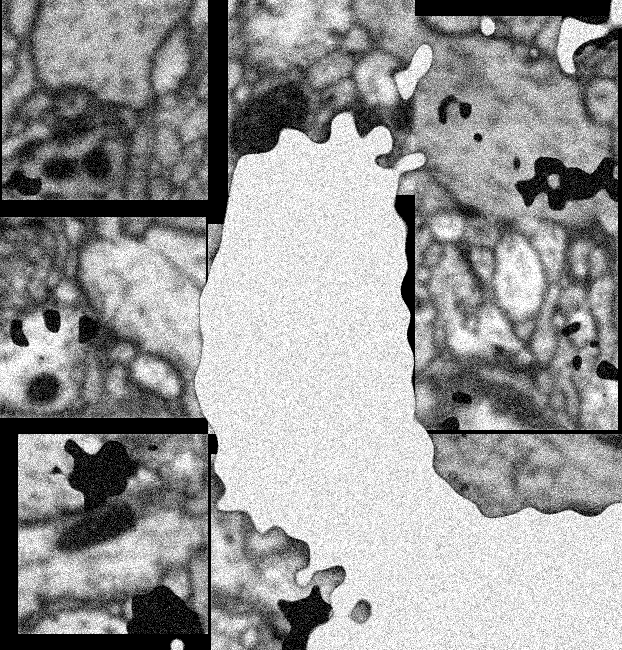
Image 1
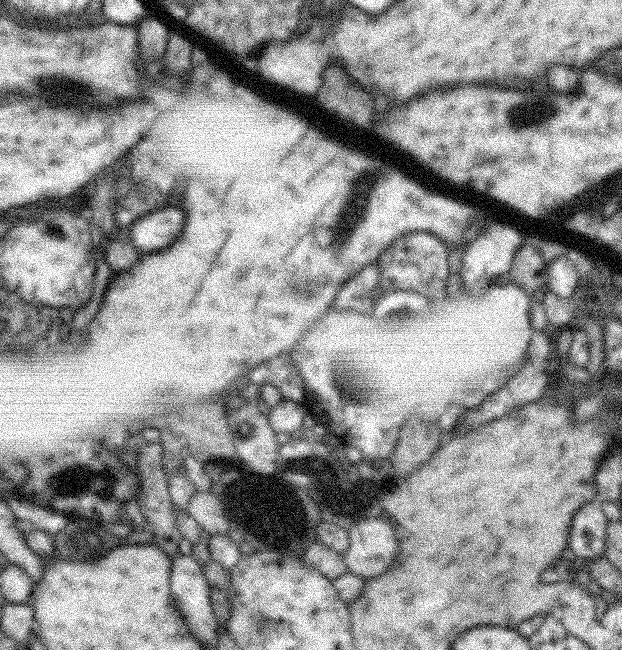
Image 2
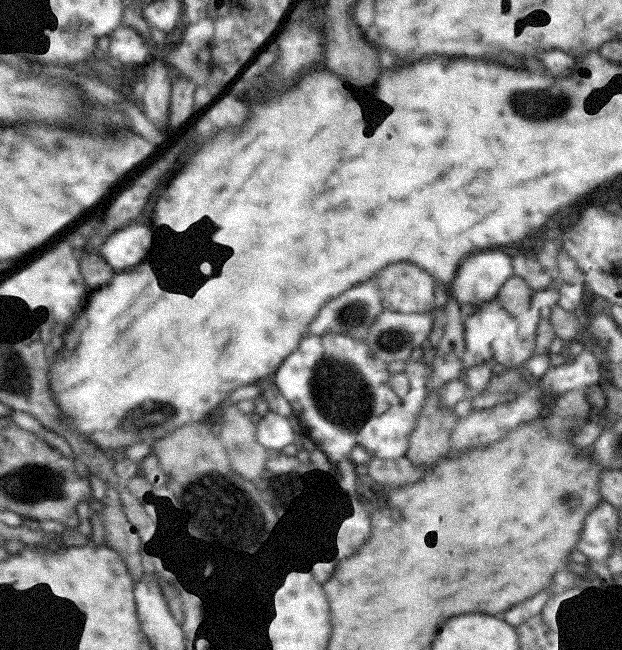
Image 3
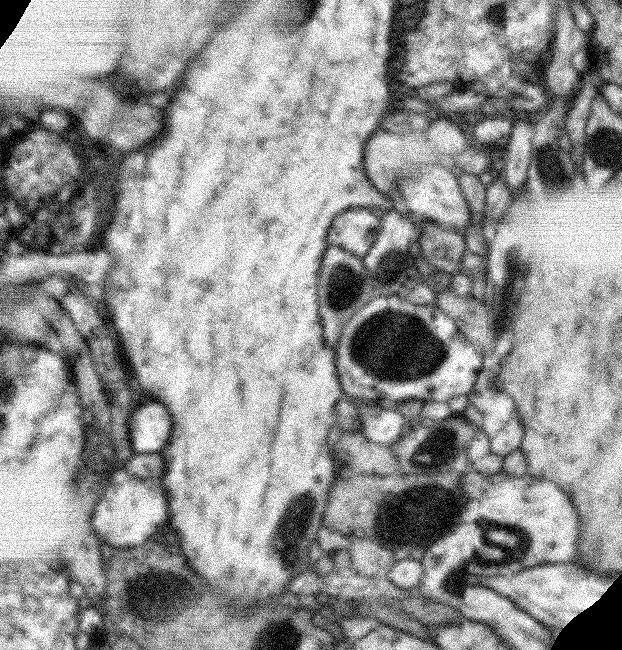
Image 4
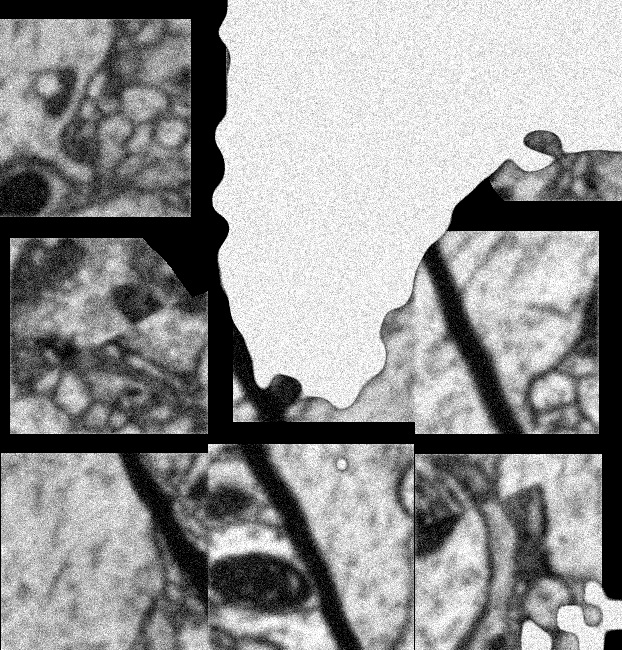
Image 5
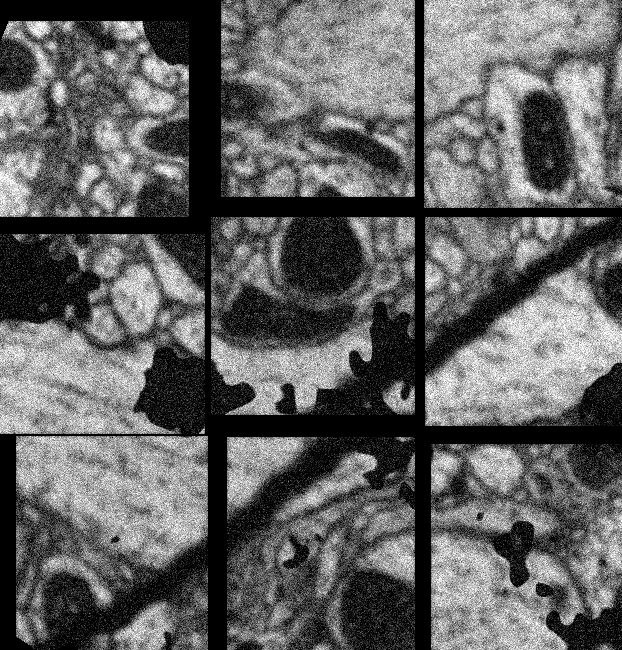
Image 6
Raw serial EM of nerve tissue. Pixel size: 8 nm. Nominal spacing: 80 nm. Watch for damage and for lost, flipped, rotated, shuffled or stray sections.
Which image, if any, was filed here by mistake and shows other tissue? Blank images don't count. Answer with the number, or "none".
none

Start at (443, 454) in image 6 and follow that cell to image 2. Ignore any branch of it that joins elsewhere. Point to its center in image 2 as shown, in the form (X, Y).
(154, 233)

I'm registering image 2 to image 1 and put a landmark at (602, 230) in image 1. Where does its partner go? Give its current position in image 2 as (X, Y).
(591, 377)

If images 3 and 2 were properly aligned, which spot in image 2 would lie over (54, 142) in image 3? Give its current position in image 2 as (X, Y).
(43, 102)

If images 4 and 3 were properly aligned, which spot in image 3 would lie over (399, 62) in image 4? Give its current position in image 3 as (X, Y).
(572, 223)

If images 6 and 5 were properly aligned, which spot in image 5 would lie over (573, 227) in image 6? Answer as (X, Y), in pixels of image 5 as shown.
(151, 154)

